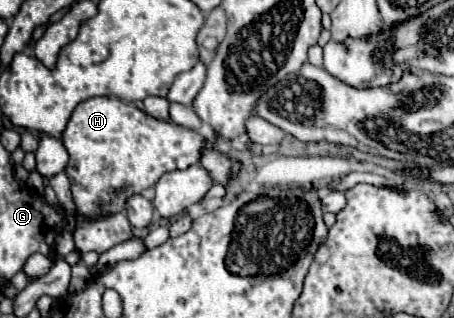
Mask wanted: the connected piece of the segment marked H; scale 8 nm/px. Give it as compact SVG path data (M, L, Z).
M91 97L81 101L75 107L73 115L69 117L65 133L61 135L61 143L69 153L69 163L65 167L65 173L71 181L71 193L77 205L77 215L81 217L89 217L89 211L105 209L113 201L113 197L121 191L129 191L129 197L137 195L143 189L153 187L163 173L175 169L187 169L189 165L195 165L205 145L203 137L197 131L155 119L137 105L125 103L117 97Z

